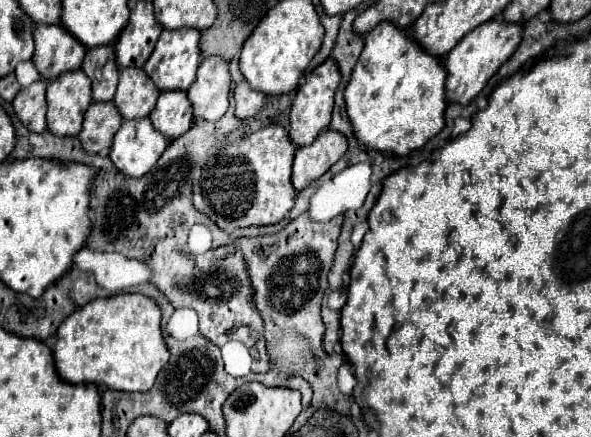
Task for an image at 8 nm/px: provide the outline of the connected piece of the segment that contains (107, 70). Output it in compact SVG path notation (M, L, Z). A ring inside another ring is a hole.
M97 46L95 50L87 50L81 70L91 80L91 96L95 102L113 100L119 78L113 46Z

